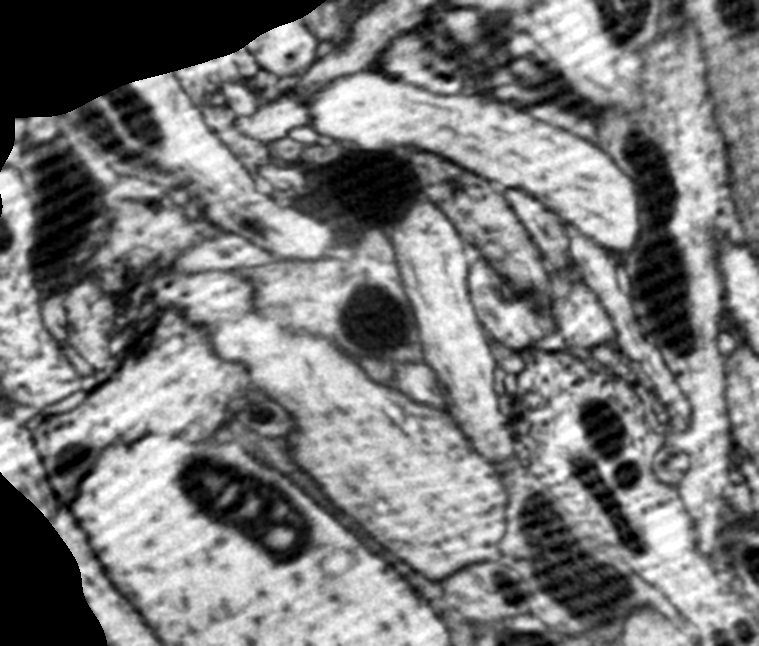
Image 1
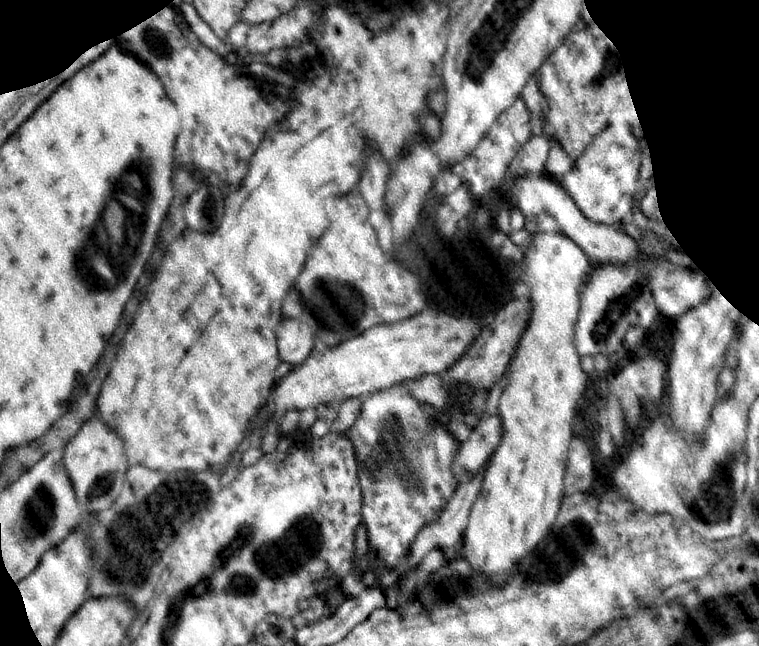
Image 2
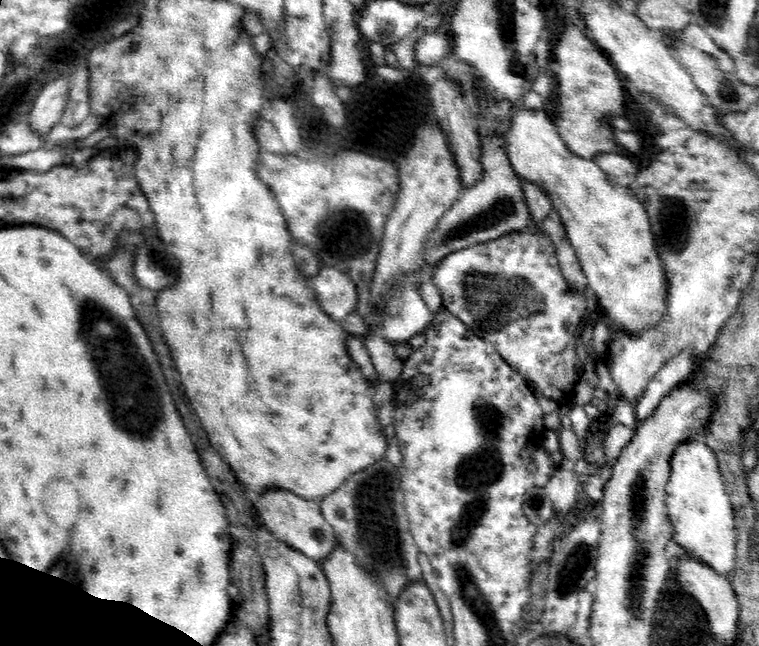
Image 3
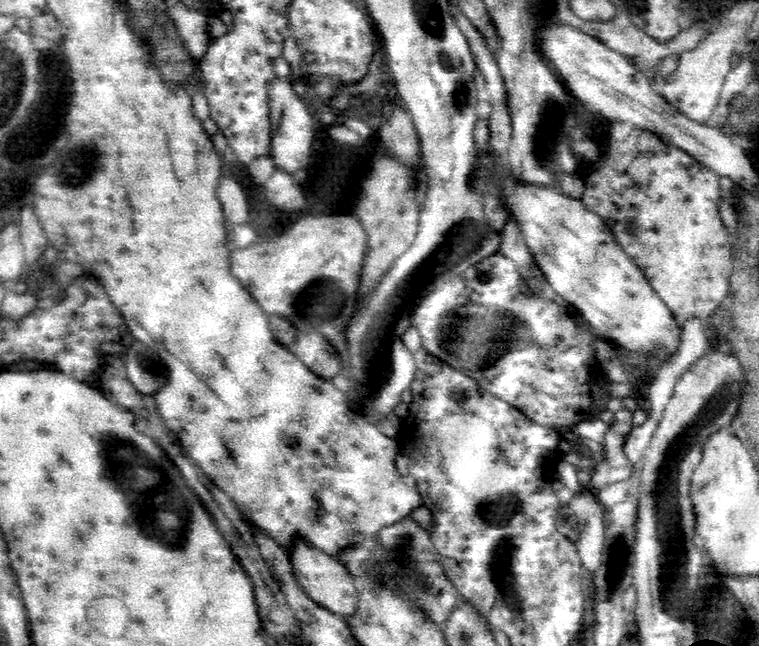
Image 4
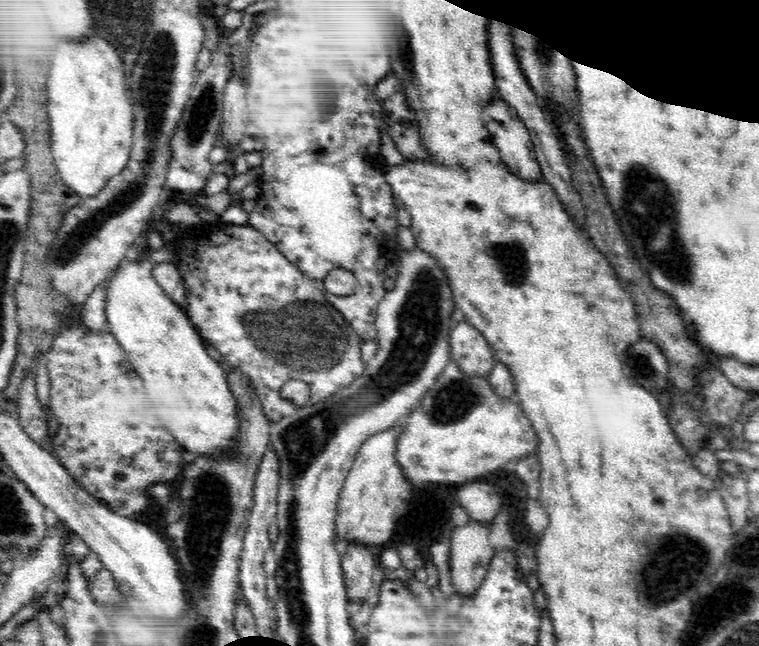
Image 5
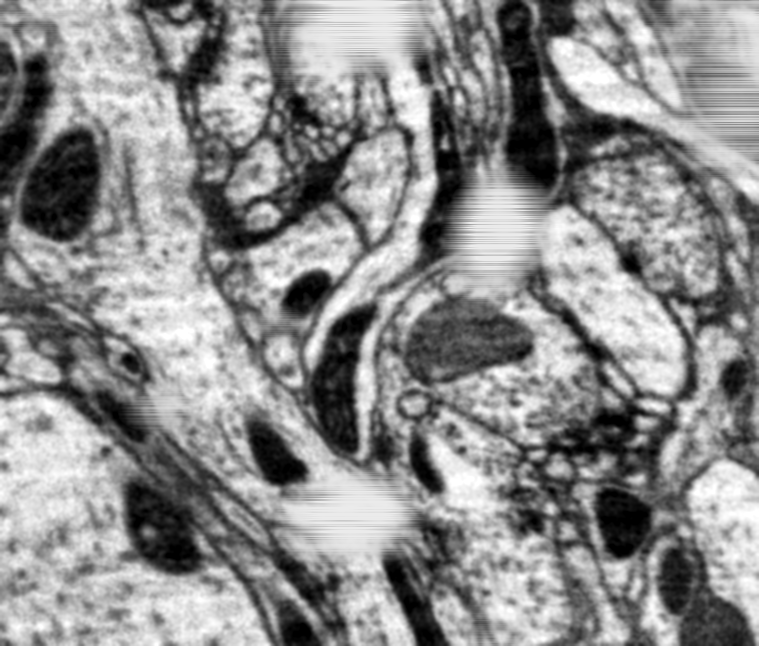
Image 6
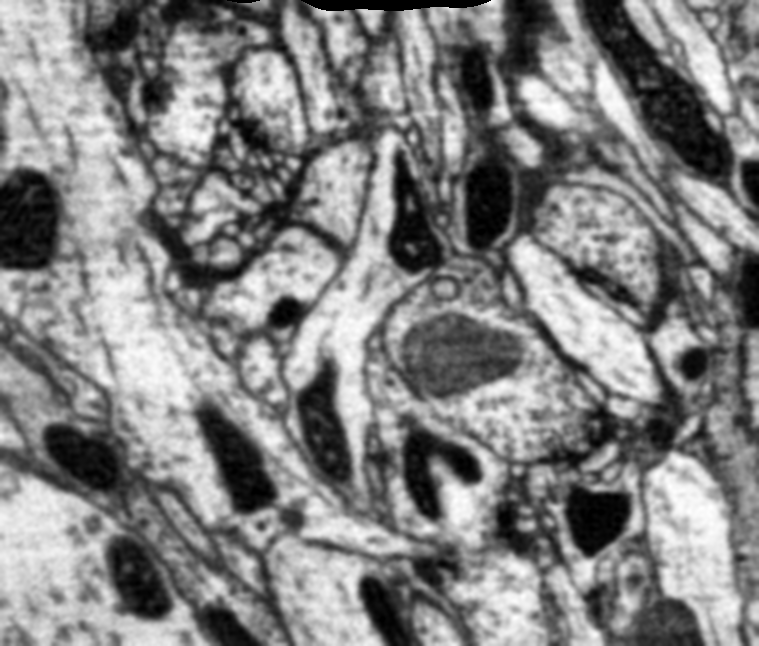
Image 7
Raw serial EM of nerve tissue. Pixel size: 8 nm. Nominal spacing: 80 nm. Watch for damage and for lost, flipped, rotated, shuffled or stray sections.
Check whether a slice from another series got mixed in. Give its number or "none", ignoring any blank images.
none

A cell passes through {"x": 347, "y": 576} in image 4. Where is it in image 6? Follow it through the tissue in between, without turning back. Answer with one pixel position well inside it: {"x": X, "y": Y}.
{"x": 296, "y": 544}

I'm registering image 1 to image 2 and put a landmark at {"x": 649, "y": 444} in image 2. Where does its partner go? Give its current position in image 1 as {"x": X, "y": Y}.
{"x": 562, "y": 48}

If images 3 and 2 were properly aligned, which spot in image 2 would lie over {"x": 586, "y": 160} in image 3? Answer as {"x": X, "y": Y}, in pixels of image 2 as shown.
{"x": 564, "y": 441}

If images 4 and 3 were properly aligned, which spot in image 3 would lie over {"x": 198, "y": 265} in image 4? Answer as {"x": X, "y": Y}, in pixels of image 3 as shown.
{"x": 230, "y": 166}

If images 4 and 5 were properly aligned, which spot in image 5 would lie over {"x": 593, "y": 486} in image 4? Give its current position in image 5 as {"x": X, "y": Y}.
{"x": 220, "y": 170}

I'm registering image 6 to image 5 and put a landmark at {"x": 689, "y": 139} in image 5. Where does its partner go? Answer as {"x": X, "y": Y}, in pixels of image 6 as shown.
{"x": 121, "y": 600}

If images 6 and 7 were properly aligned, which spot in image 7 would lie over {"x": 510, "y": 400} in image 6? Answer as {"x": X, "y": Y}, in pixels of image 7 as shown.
{"x": 500, "y": 412}

